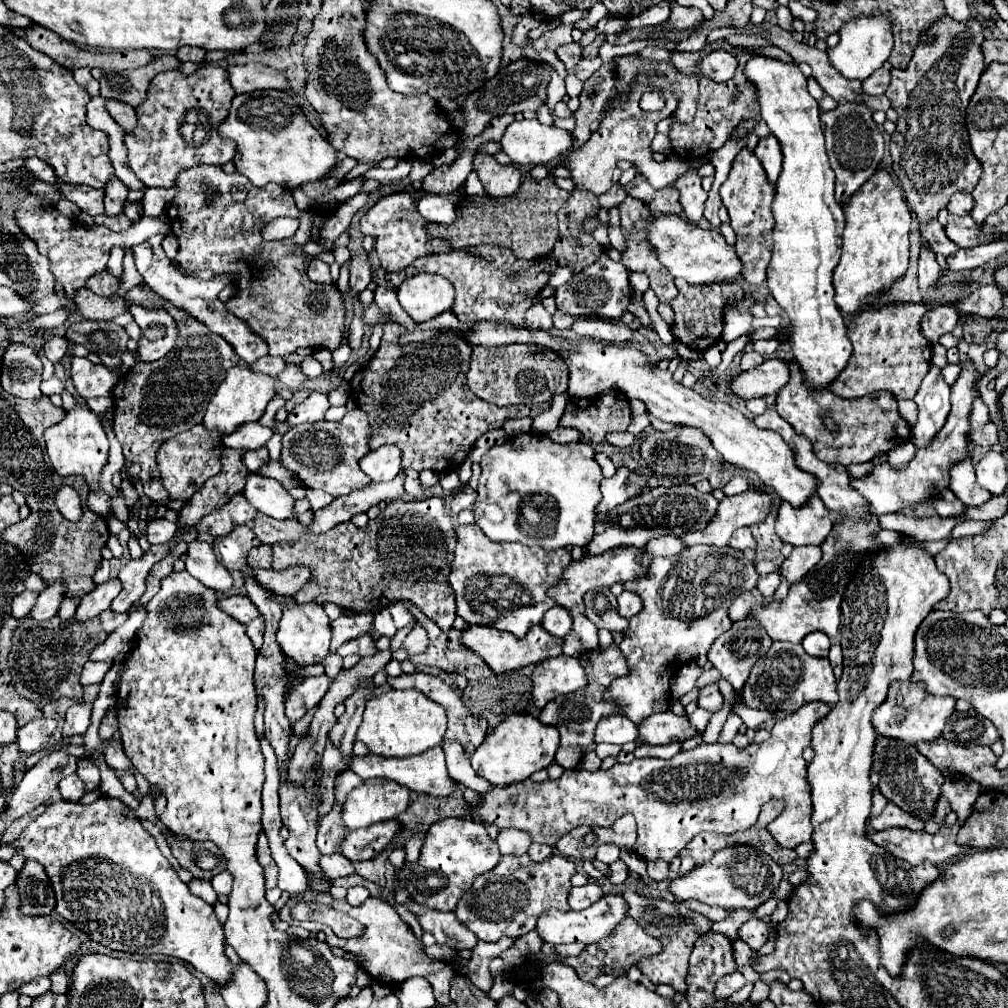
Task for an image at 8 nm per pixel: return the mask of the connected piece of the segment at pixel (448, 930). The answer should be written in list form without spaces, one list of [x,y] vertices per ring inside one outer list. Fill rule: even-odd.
[[[407,901],[405,903],[407,911],[413,913],[417,917],[417,921],[421,923],[423,931],[429,931],[435,935],[439,945],[451,945],[455,949],[471,949],[477,943],[477,937],[473,935],[473,931],[469,931],[467,927],[463,927],[454,912],[437,911],[437,909],[429,909],[421,903],[415,901]]]

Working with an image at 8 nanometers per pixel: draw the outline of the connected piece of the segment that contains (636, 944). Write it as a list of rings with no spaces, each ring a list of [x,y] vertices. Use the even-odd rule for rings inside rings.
[[[627,917],[627,919],[623,919],[623,923],[615,929],[615,933],[611,937],[607,937],[607,939],[603,939],[599,943],[587,945],[585,951],[579,957],[567,957],[561,963],[571,965],[583,981],[591,981],[593,977],[597,977],[601,973],[611,973],[615,977],[617,975],[625,975],[631,965],[639,963],[639,959],[651,957],[651,955],[659,955],[659,951],[661,951],[659,939],[647,935],[645,929],[639,923],[635,923],[635,919]]]

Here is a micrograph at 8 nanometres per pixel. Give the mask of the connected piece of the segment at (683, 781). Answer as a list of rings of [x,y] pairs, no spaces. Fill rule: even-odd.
[[[805,703],[799,711],[777,721],[771,729],[769,741],[751,743],[745,749],[737,749],[733,743],[721,745],[697,745],[691,751],[681,751],[671,759],[633,759],[629,765],[613,765],[607,771],[583,771],[583,769],[565,769],[561,779],[533,783],[525,779],[523,783],[511,783],[511,787],[491,787],[483,795],[483,805],[475,809],[477,817],[485,823],[495,823],[499,829],[515,827],[529,831],[533,841],[555,845],[565,833],[579,825],[591,827],[611,827],[615,819],[625,813],[631,813],[637,819],[637,845],[635,853],[643,859],[663,859],[671,861],[697,833],[715,831],[731,835],[735,831],[745,831],[757,823],[759,811],[771,799],[785,803],[785,809],[777,819],[767,825],[767,831],[781,847],[795,849],[801,843],[811,841],[811,787],[807,783],[807,763],[803,759],[803,749],[811,745],[811,729],[817,719],[827,715],[831,707],[827,703]]]

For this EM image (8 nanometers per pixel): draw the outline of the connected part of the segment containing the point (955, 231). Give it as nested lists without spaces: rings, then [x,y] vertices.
[[[949,215],[945,233],[959,247],[979,247],[979,245],[993,243],[997,239],[997,235],[985,235],[983,227],[979,223],[975,223],[971,219],[971,215],[965,215],[965,217]]]

